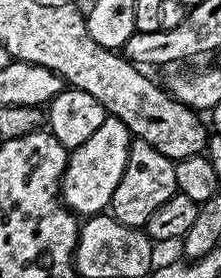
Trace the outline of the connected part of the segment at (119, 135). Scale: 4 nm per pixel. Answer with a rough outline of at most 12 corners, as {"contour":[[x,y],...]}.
{"contour":[[107,117],[69,151],[61,201],[102,214],[127,165],[131,136]]}

